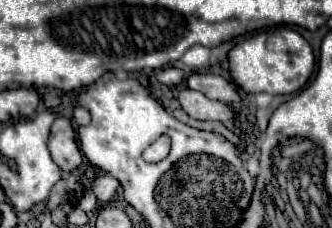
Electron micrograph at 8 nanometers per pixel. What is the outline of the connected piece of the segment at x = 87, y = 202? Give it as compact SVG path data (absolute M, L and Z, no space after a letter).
M84 180L84 184L86 184L86 192L84 192L82 200L78 202L78 208L82 208L84 212L94 212L96 206L98 206L98 200L96 200L96 196L92 194L92 190L88 190L88 182L86 182L86 180Z

